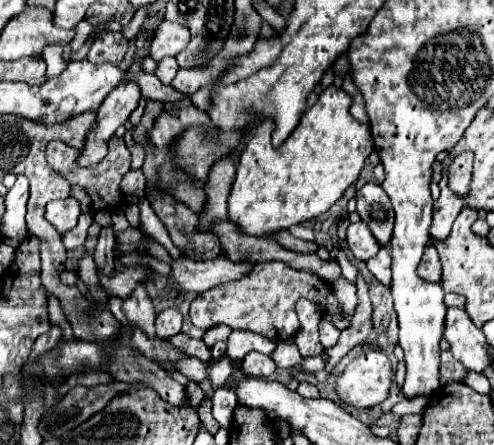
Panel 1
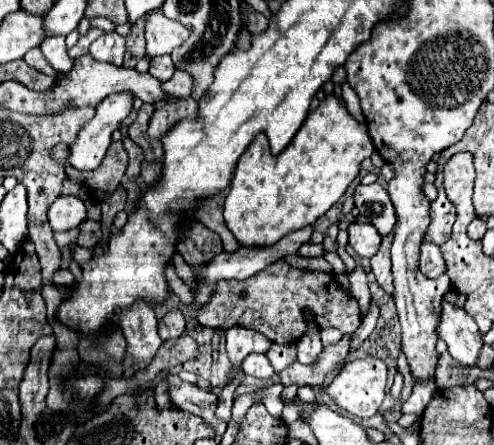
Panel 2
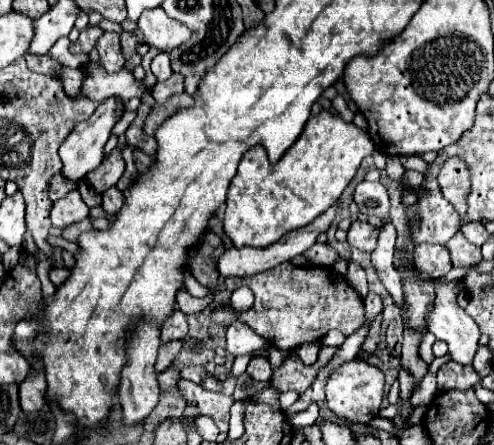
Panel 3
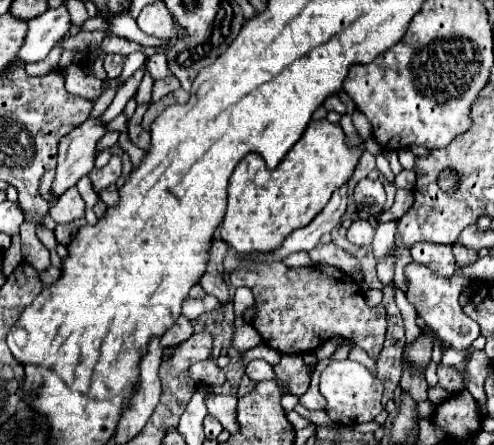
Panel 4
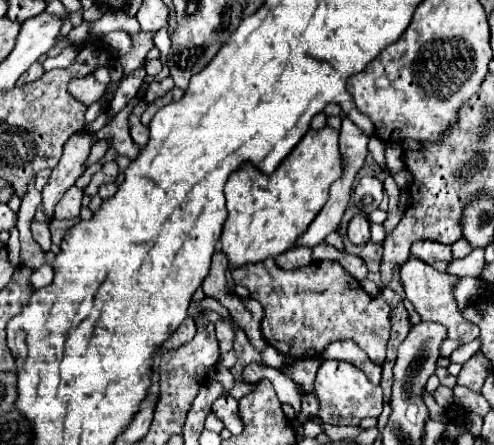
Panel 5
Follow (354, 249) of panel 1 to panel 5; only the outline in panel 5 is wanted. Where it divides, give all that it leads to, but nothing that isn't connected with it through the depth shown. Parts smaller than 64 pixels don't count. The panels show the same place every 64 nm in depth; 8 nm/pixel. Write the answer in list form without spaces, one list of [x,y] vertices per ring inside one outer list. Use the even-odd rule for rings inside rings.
[[[358,214],[348,222],[348,240],[352,244],[366,244],[370,240],[370,222],[366,216]]]

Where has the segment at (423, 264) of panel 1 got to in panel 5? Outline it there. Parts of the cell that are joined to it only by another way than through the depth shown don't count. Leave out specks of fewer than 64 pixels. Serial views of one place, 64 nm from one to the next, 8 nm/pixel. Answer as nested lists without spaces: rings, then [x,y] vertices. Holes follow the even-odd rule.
[[[420,240],[412,244],[412,256],[432,264],[438,272],[446,272],[446,266],[452,262],[450,246],[434,242],[434,240]]]

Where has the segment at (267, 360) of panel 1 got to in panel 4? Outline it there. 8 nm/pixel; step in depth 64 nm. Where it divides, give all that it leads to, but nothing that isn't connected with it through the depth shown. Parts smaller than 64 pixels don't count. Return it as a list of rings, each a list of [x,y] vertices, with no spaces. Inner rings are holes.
[[[252,360],[248,366],[246,366],[246,376],[254,382],[262,382],[262,380],[270,380],[270,378],[276,378],[274,374],[274,368],[264,362],[264,360]]]

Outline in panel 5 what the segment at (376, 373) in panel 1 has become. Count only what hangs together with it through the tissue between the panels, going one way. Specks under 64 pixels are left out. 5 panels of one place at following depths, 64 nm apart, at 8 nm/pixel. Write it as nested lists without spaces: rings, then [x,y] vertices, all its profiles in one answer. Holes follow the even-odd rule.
[[[324,358],[324,362],[318,368],[316,380],[314,380],[314,396],[320,402],[318,418],[324,424],[334,424],[334,426],[356,426],[360,420],[382,414],[382,388],[374,386],[362,370],[356,366],[344,362],[344,360],[334,360],[334,358]]]

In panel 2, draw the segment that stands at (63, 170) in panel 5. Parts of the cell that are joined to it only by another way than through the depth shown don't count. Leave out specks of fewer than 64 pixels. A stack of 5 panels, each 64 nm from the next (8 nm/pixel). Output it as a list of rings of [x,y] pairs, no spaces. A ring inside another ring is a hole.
[[[110,94],[98,104],[96,116],[80,128],[74,144],[68,144],[68,166],[76,170],[94,170],[102,164],[106,150],[110,146],[110,136],[132,110],[134,96]]]

